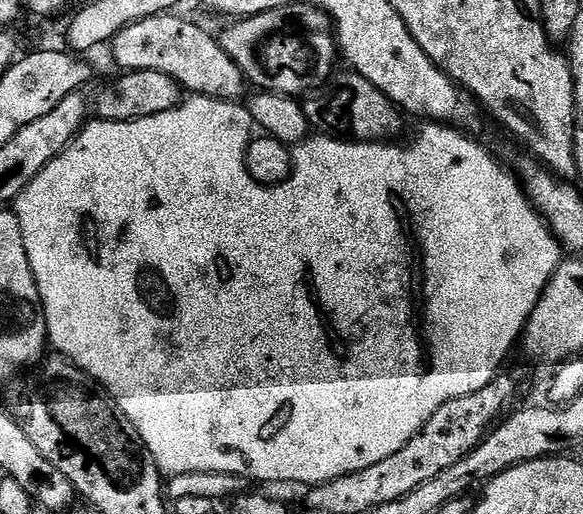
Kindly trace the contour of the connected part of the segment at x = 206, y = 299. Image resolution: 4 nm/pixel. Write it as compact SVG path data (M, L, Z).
M190 96L190 97L187 97L187 98L186 98L186 99L185 99L185 100L184 100L184 101L183 101L183 102L181 102L181 103L180 103L180 105L179 105L179 106L177 106L177 107L176 107L176 108L172 108L172 109L171 109L171 110L169 110L169 111L168 111L168 112L160 112L160 116L148 116L148 117L147 117L147 118L141 118L141 119L140 119L140 120L132 120L132 121L131 121L131 122L104 122L104 121L101 121L101 120L94 120L94 121L91 121L91 122L90 122L90 123L89 123L89 125L87 125L87 126L86 126L86 127L85 127L85 129L83 129L83 130L82 130L82 131L81 131L81 133L79 133L79 135L78 135L78 137L77 137L77 138L75 138L75 139L74 139L74 141L73 141L73 142L71 142L71 143L70 143L70 145L69 145L69 146L67 146L67 147L66 147L66 149L65 149L65 150L63 150L63 151L62 151L62 153L61 153L61 154L57 154L57 156L55 156L55 158L54 158L54 159L53 159L53 160L51 160L51 162L50 162L50 163L49 163L49 164L47 164L47 165L46 165L46 167L45 167L45 168L43 168L43 169L42 169L42 171L40 171L40 172L39 172L39 174L38 174L38 175L36 175L36 177L35 177L35 178L33 178L33 180L32 180L32 181L30 181L30 183L29 183L29 184L28 184L28 188L24 188L24 192L23 192L23 193L22 193L22 194L19 194L19 195L18 195L18 197L17 197L17 199L16 199L16 213L17 213L17 215L18 215L18 219L19 219L19 220L20 220L20 232L21 232L21 233L22 233L22 239L23 239L23 240L24 240L24 248L25 248L25 249L26 249L26 251L27 251L27 252L28 252L28 264L32 264L32 272L33 272L33 273L34 273L34 279L35 279L35 280L36 280L36 284L37 284L37 285L38 285L38 297L39 297L39 298L41 298L41 300L42 300L42 310L43 310L43 312L44 312L44 313L45 313L45 314L46 314L46 333L47 333L47 335L48 335L48 342L49 342L49 345L50 345L50 346L51 346L51 347L53 347L53 349L54 349L54 346L55 346L55 348L56 348L56 349L58 349L58 350L55 350L55 351L57 351L57 353L58 353L58 354L59 354L59 355L61 355L61 357L63 357L63 358L69 358L69 359L70 359L70 361L71 361L71 362L73 362L73 363L74 363L74 365L75 365L75 366L79 366L79 368L80 368L80 369L81 369L81 370L82 370L82 371L84 371L84 372L85 372L85 373L86 373L86 375L88 375L88 377L90 377L90 378L94 378L94 379L96 379L96 381L97 381L97 382L98 382L98 383L99 383L99 384L101 384L101 386L103 386L103 387L104 387L104 389L105 389L105 390L106 390L106 391L108 391L108 392L109 392L109 393L110 393L110 397L111 397L111 398L113 398L113 400L114 400L114 402L115 402L115 404L116 404L116 405L117 405L117 406L118 406L118 408L119 408L119 410L121 410L121 412L122 412L122 414L123 414L123 415L124 415L124 416L125 416L125 418L126 418L126 419L127 419L127 420L128 420L128 421L129 421L129 422L131 422L131 424L133 424L133 425L134 425L134 427L135 427L135 428L136 428L136 432L140 432L140 436L141 436L141 437L142 437L142 439L143 439L143 440L144 440L144 444L145 444L145 445L146 445L146 447L147 447L147 448L148 448L148 452L149 452L149 453L150 453L150 455L151 455L151 456L153 456L153 457L154 457L154 462L155 462L155 463L156 463L156 464L157 464L157 466L158 466L158 468L159 468L159 470L161 470L161 471L162 471L162 473L163 473L163 475L166 475L166 476L173 476L173 475L176 475L176 474L184 474L184 473L186 473L186 472L228 472L228 473L229 473L229 474L239 474L239 475L240 475L240 476L244 476L244 477L245 477L245 478L248 478L248 479L251 479L251 480L253 480L253 481L254 481L254 482L255 482L255 483L258 483L258 482L299 482L299 484L300 484L300 485L302 485L302 488L309 488L309 487L311 487L311 486L320 486L320 485L322 485L322 483L323 483L323 482L331 482L331 481L332 481L332 480L336 480L336 479L337 479L337 478L339 478L339 477L340 477L340 476L348 476L348 475L349 475L349 474L351 474L351 473L352 473L352 472L360 472L360 471L361 471L361 470L363 470L363 469L364 469L364 468L369 468L369 467L371 467L371 465L372 465L372 464L377 464L377 463L379 463L379 461L380 461L380 460L384 460L384 459L386 459L386 458L387 458L387 456L392 456L392 455L394 455L394 454L395 454L395 452L400 452L400 448L404 448L404 444L408 444L408 440L412 440L412 436L416 436L416 435L417 435L417 434L418 434L418 433L419 433L419 432L420 432L420 431L421 431L421 430L423 430L423 429L424 429L424 428L425 428L425 427L426 427L426 425L427 425L427 424L428 424L428 420L432 420L432 415L433 415L433 414L434 414L434 413L436 413L436 411L437 411L437 410L439 410L439 409L440 409L440 408L441 408L441 406L442 406L442 405L443 405L443 404L448 404L448 400L456 400L456 396L468 396L468 395L469 395L469 394L471 394L471 393L472 393L472 392L480 392L480 388L484 388L484 387L485 387L485 386L487 386L487 385L488 385L488 383L489 383L489 382L493 382L493 381L494 381L494 378L495 378L495 376L496 376L496 375L498 375L498 374L499 374L499 373L500 373L500 371L501 371L501 370L502 370L502 369L503 369L503 366L502 366L502 361L504 361L504 360L505 360L505 358L506 358L506 357L508 357L508 356L509 356L509 354L510 354L510 349L512 349L512 348L513 348L513 346L514 346L514 345L516 345L516 344L517 344L517 342L518 342L518 345L519 345L519 342L520 342L520 339L521 339L521 338L522 338L522 337L523 337L523 334L524 334L524 331L525 331L525 328L526 328L526 325L527 325L527 324L528 324L528 320L529 320L529 319L530 319L530 317L531 317L531 316L532 316L532 312L533 312L533 311L534 311L534 309L535 309L535 308L536 308L536 304L537 304L537 303L538 303L538 301L539 301L539 300L540 300L540 296L541 296L541 295L542 295L542 293L543 293L543 292L544 292L544 288L545 288L545 287L546 287L546 285L547 285L547 284L548 284L548 283L549 283L549 282L550 282L550 281L551 281L551 280L552 280L552 276L553 276L553 275L554 275L554 274L555 274L555 273L556 273L556 271L558 271L558 265L560 265L560 263L562 263L562 261L563 261L563 260L564 260L564 251L563 251L563 248L562 248L562 245L561 245L561 244L559 244L559 242L558 242L558 240L557 240L557 238L555 238L555 236L554 236L554 234L553 234L553 232L552 232L552 231L551 231L551 230L550 230L550 228L549 228L549 226L547 226L547 225L546 225L546 222L545 222L545 220L544 220L544 219L543 219L543 218L542 218L542 216L541 216L541 214L539 214L539 213L538 213L538 211L537 211L537 210L535 210L535 208L534 208L534 205L533 205L533 204L531 204L531 203L530 203L530 200L529 200L529 198L527 198L527 197L526 197L526 191L525 191L525 190L523 190L523 189L522 189L522 184L521 184L521 182L519 182L519 181L518 181L518 179L517 179L517 177L515 177L515 175L514 175L514 174L513 174L513 173L511 173L511 171L510 171L510 174L509 174L509 172L508 172L508 171L506 171L506 170L505 170L505 168L504 168L504 167L502 167L502 166L501 166L501 164L500 164L500 163L498 163L498 162L497 162L497 160L496 160L496 159L494 159L494 158L493 158L493 156L492 156L492 155L490 155L490 154L489 154L489 152L488 152L488 151L486 151L486 150L485 150L485 148L484 148L484 147L482 147L482 146L481 146L481 144L480 144L480 143L478 143L478 142L477 142L477 140L476 140L476 139L474 139L474 136L471 136L471 135L470 135L470 134L469 134L469 133L466 133L466 132L463 132L463 131L462 131L462 130L461 130L461 129L458 129L458 128L455 128L455 127L453 127L453 126L451 126L451 125L449 125L449 124L426 124L426 125L423 125L423 126L426 126L426 127L424 127L424 128L423 128L423 130L422 130L422 131L420 131L420 132L419 132L419 134L418 134L418 135L416 135L416 136L415 136L415 138L414 138L414 142L410 142L410 143L408 143L408 144L407 144L407 146L397 146L397 145L398 145L398 144L399 144L399 143L398 143L398 142L397 142L397 141L394 141L394 140L387 140L387 141L384 141L384 142L356 142L356 141L353 141L353 140L343 140L343 139L340 139L340 138L336 138L336 137L333 137L333 136L310 136L310 137L307 137L307 139L306 139L306 141L305 141L305 142L299 142L299 143L298 143L298 145L297 145L297 146L295 146L295 147L293 147L293 150L292 150L292 153L293 153L293 155L294 155L294 173L293 173L293 174L291 174L291 175L290 175L290 179L289 179L289 180L288 180L288 181L286 181L286 182L282 182L282 183L281 183L281 184L279 184L279 185L278 185L278 186L262 186L262 185L261 185L261 184L260 184L260 183L259 183L259 182L257 182L257 181L256 181L256 180L252 180L252 176L251 176L251 175L250 175L250 174L249 174L249 172L248 172L248 171L246 171L246 149L247 149L247 148L249 148L249 147L250 147L250 143L251 143L251 141L252 141L252 133L251 133L251 134L250 134L250 130L251 130L251 131L252 131L252 123L251 123L251 120L250 120L250 112L249 112L249 109L247 109L247 107L246 107L246 106L245 106L245 105L242 105L242 104L239 104L239 103L238 103L238 102L222 102L222 101L220 101L220 99L218 99L218 98L199 98L199 97L197 97L197 96Z

